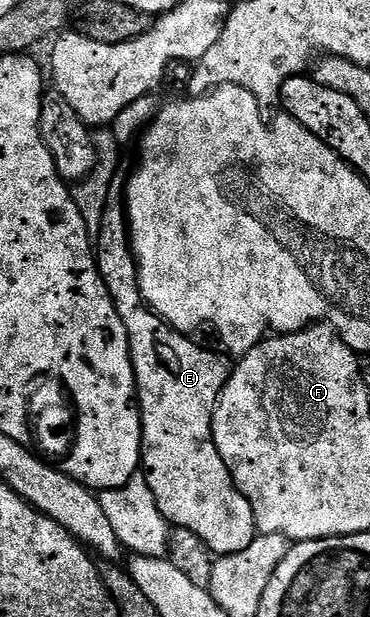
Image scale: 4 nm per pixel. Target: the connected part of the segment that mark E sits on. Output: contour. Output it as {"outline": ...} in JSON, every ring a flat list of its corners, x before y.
{"outline":[[113,189,109,193,109,201,105,205,105,217,101,217,101,233,99,238,94,240,93,246,95,263,105,281,105,289,109,289,109,297,129,337,131,364,135,370,137,406,139,418,143,421,141,474,147,479,149,489,153,489,157,509,161,509,161,513,167,518,171,527,189,529,189,533,197,533,197,537,205,541,212,555,218,557,241,553,241,549,249,549,249,545,257,534,255,514,251,508,251,502,237,489,225,461,221,461,221,453,217,453,217,445,213,441,211,428,215,406,233,370,232,356,227,353,218,355,215,351,206,351,205,348,198,347,191,340,194,338,169,326,144,301,139,288,135,257,131,254,125,195,122,190]]}

